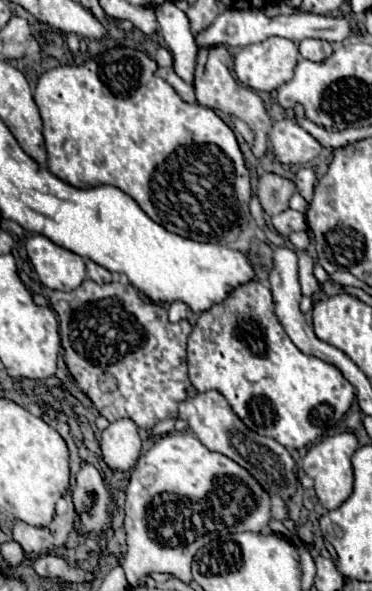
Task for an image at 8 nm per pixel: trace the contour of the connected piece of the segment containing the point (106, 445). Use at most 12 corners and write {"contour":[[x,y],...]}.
{"contour":[[111,422],[99,444],[105,464],[131,472],[141,454],[139,428]]}

